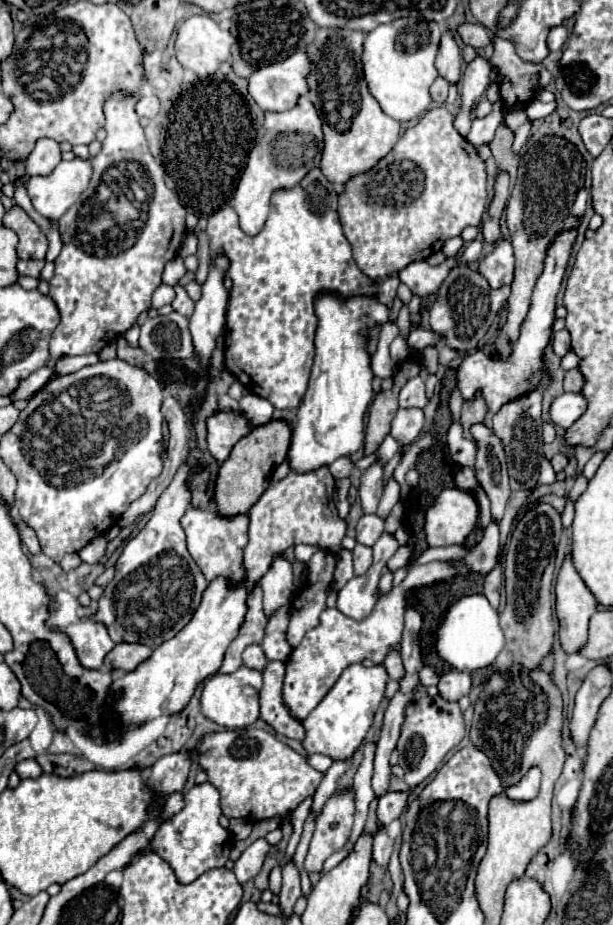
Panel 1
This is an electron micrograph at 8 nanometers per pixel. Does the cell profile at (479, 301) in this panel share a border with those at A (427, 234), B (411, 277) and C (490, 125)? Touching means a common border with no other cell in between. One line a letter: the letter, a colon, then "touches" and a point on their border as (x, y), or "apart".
A: apart
B: touches (445, 278)
C: apart

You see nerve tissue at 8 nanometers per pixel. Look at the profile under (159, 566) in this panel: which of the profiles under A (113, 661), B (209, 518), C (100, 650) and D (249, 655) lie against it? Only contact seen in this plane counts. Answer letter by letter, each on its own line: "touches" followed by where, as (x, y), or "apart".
A: touches (135, 642)
B: touches (187, 547)
C: touches (106, 628)
D: apart

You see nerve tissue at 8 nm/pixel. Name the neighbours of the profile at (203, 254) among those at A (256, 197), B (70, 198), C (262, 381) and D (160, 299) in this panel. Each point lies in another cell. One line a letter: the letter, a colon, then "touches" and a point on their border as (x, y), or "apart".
A: apart
B: apart
C: touches (208, 237)
D: apart

